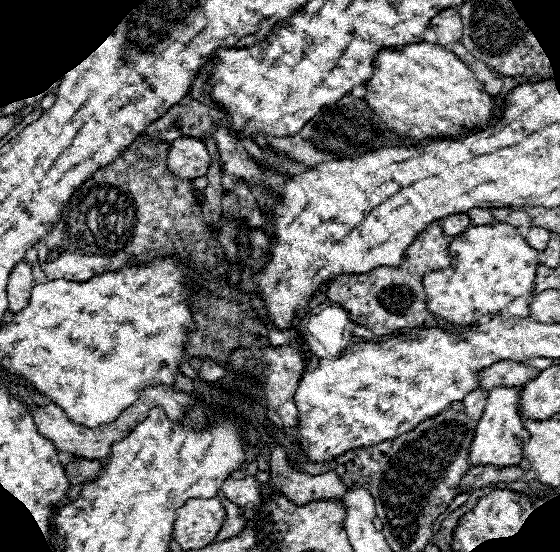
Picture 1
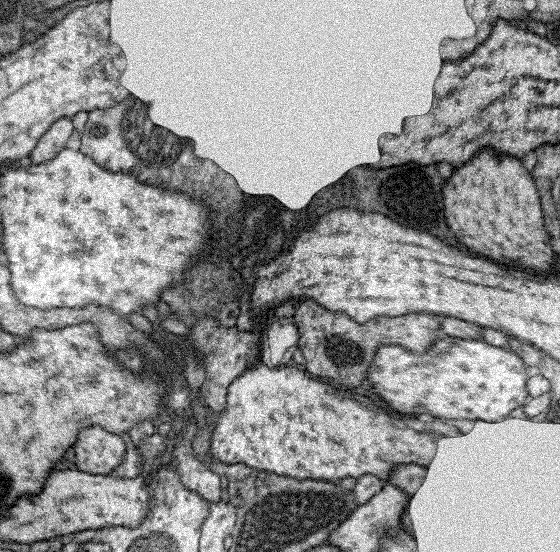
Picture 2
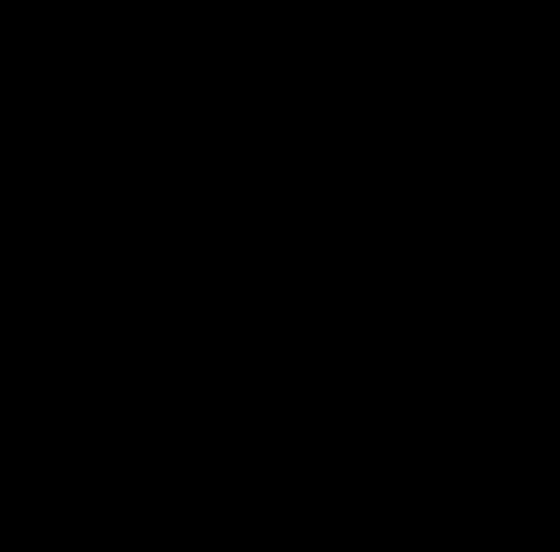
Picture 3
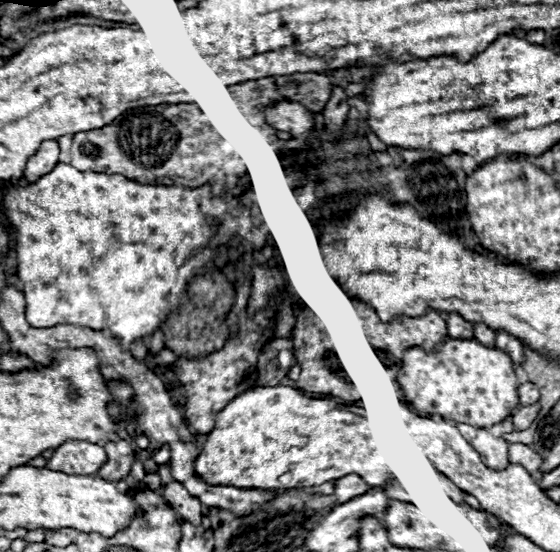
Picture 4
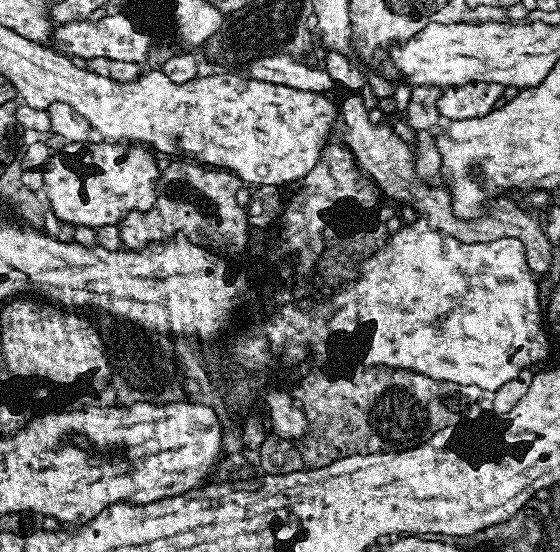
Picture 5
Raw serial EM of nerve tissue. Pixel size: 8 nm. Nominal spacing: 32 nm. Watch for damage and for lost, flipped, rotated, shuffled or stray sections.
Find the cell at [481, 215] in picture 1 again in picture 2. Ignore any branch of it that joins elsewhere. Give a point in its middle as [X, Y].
[497, 339]

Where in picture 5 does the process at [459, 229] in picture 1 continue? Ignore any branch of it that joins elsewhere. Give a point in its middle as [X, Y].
[108, 235]

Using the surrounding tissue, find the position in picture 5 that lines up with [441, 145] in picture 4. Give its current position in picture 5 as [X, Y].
[143, 410]

